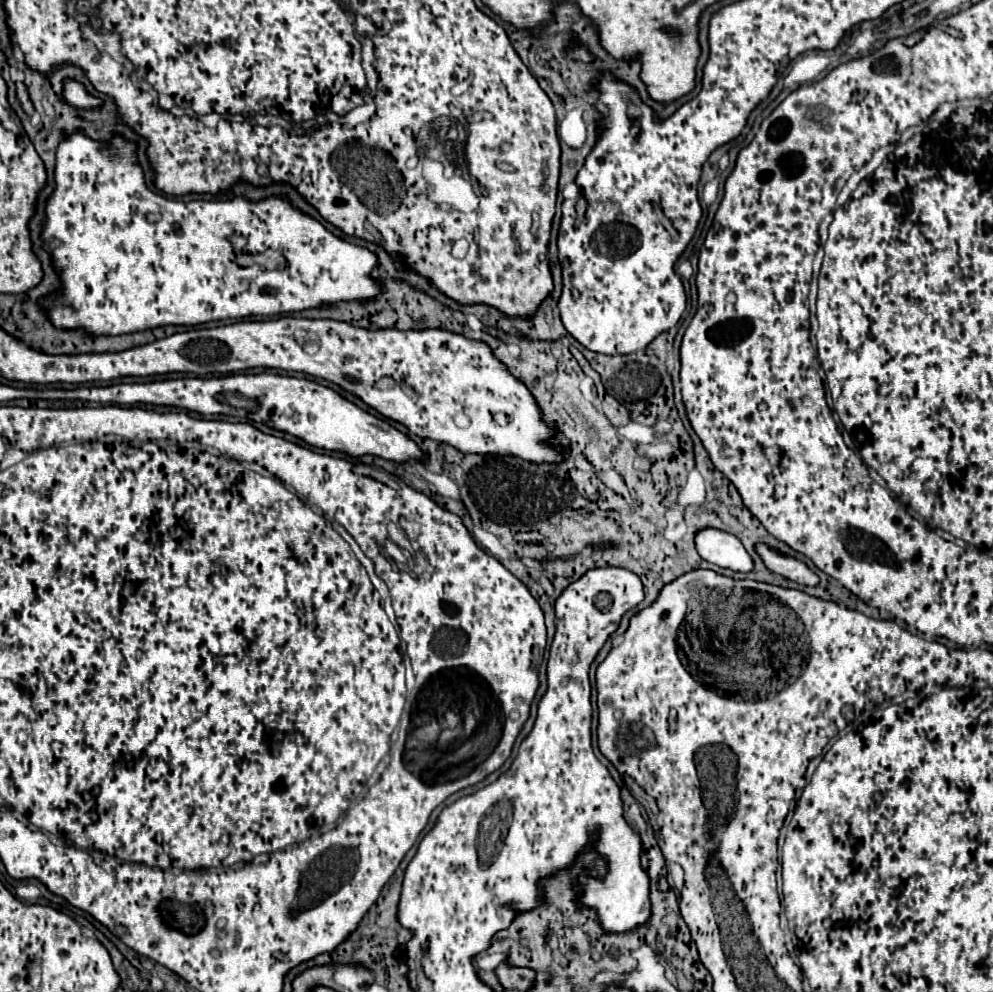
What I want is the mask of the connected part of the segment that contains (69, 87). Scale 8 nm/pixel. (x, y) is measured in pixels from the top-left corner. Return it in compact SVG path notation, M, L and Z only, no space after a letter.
M64 79L62 83L62 101L72 105L74 109L92 109L92 107L102 107L102 99L92 97L88 89L74 81L74 79Z

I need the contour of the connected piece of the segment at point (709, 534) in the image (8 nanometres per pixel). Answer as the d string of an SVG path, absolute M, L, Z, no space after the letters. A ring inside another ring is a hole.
M702 529L696 535L696 549L702 559L730 571L750 573L754 569L754 561L750 553L744 549L738 537L720 531L720 529Z

